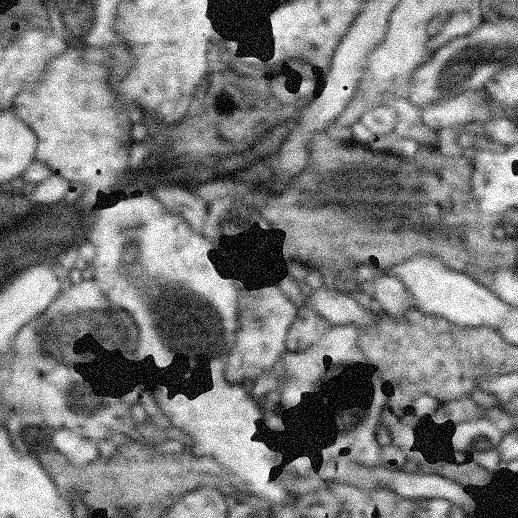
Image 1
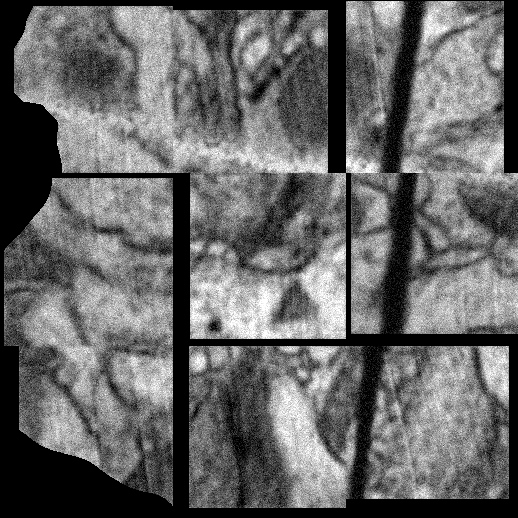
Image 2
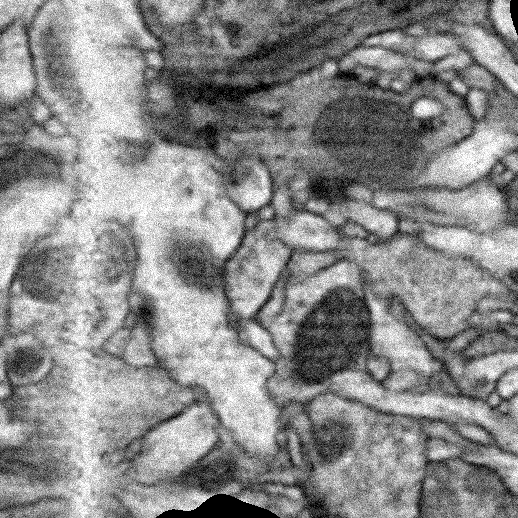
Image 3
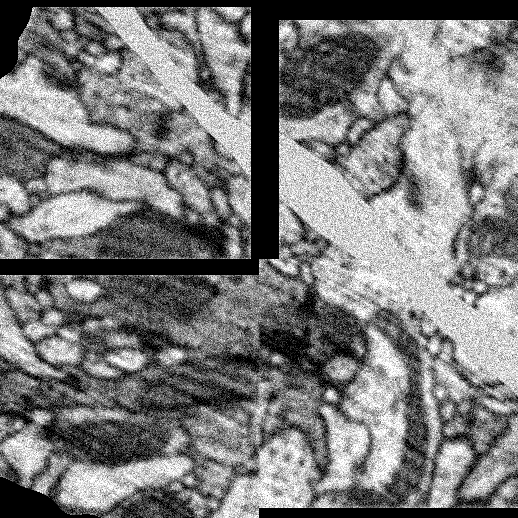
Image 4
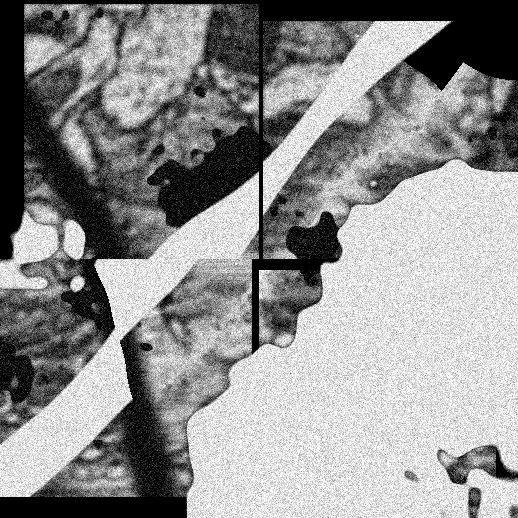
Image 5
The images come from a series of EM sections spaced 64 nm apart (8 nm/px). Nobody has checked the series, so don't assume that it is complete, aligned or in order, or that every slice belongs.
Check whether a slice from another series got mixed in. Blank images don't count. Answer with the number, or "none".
none

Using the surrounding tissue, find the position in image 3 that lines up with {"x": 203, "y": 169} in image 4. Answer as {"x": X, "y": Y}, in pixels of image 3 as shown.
{"x": 360, "y": 237}

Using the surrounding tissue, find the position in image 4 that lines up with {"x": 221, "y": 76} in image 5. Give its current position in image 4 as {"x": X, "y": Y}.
{"x": 195, "y": 498}

